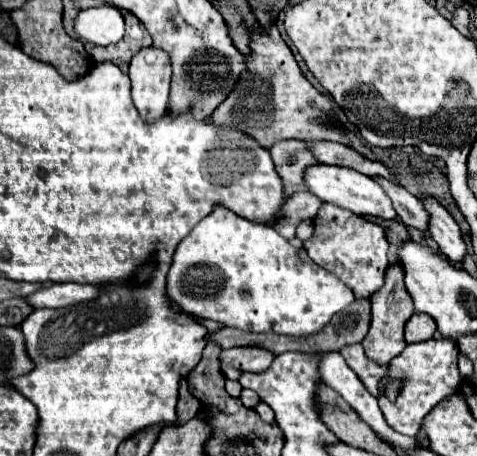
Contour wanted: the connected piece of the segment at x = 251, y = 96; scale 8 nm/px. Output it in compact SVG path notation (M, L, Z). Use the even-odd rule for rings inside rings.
M273 25L271 29L263 29L261 33L251 33L253 35L253 41L251 41L251 55L247 57L247 69L241 73L241 79L239 79L239 83L235 85L235 89L231 91L231 97L227 97L215 111L213 111L213 115L209 117L209 123L213 125L213 127L223 127L223 129L235 129L235 131L241 131L243 135L247 135L247 137L251 137L253 141L257 141L259 145L263 145L265 149L271 149L271 145L273 143L279 143L279 141L285 141L285 139L301 139L301 141L317 141L317 139L327 139L327 141L339 141L339 143L343 143L343 145L349 145L349 147L353 147L355 151L359 151L361 155L365 155L367 159L375 159L375 155L367 149L367 147L363 147L363 143L361 143L361 139L357 139L353 133L349 133L349 131L345 131L345 129L335 129L335 127L329 127L329 125L325 125L323 121L331 115L331 117L335 117L333 115L333 111L331 111L331 101L325 97L325 95L321 95L305 77L303 77L303 73L301 73L301 69L299 69L299 65L297 65L297 61L295 61L295 57L293 57L293 53L291 53L291 49L285 45L285 41L281 39L281 35L279 35L279 31L277 31L277 27Z

